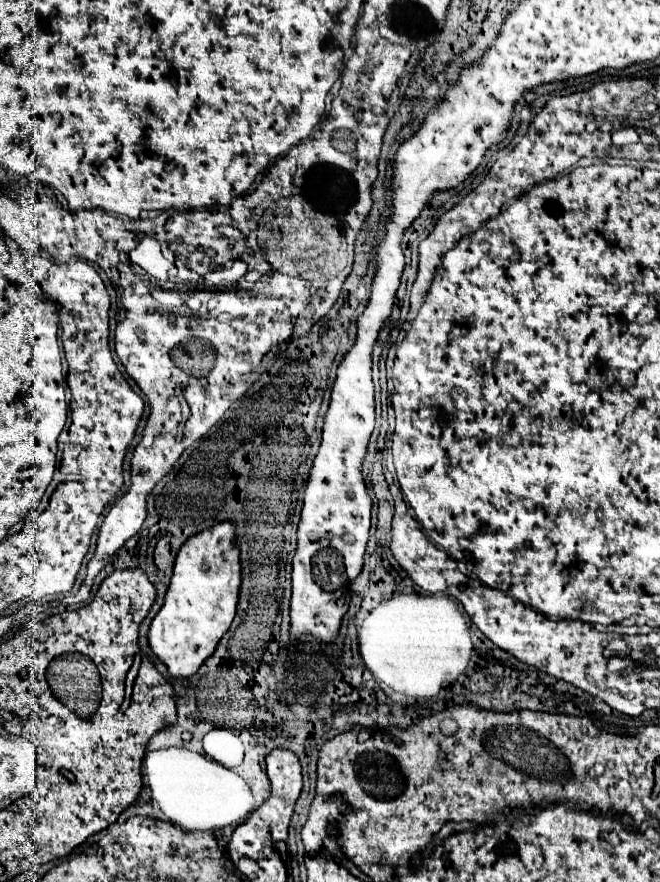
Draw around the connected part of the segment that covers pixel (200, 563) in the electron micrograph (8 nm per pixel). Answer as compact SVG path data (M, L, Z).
M221 522L189 538L175 562L173 578L165 594L165 604L151 622L149 644L171 676L193 676L199 666L215 652L217 642L229 630L241 588L241 560L235 524Z

